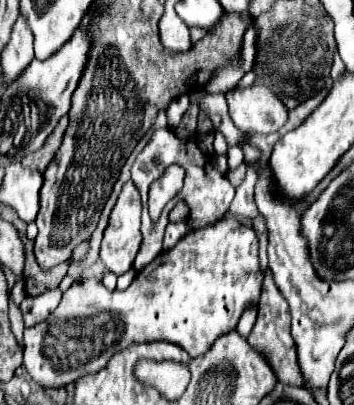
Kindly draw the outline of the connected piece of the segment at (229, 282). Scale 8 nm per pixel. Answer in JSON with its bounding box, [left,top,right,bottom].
[24,216,264,388]

